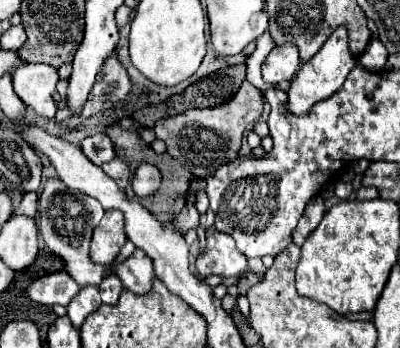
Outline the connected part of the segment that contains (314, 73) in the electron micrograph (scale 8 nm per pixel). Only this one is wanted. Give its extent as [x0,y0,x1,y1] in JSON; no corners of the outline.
[285,29,357,115]

